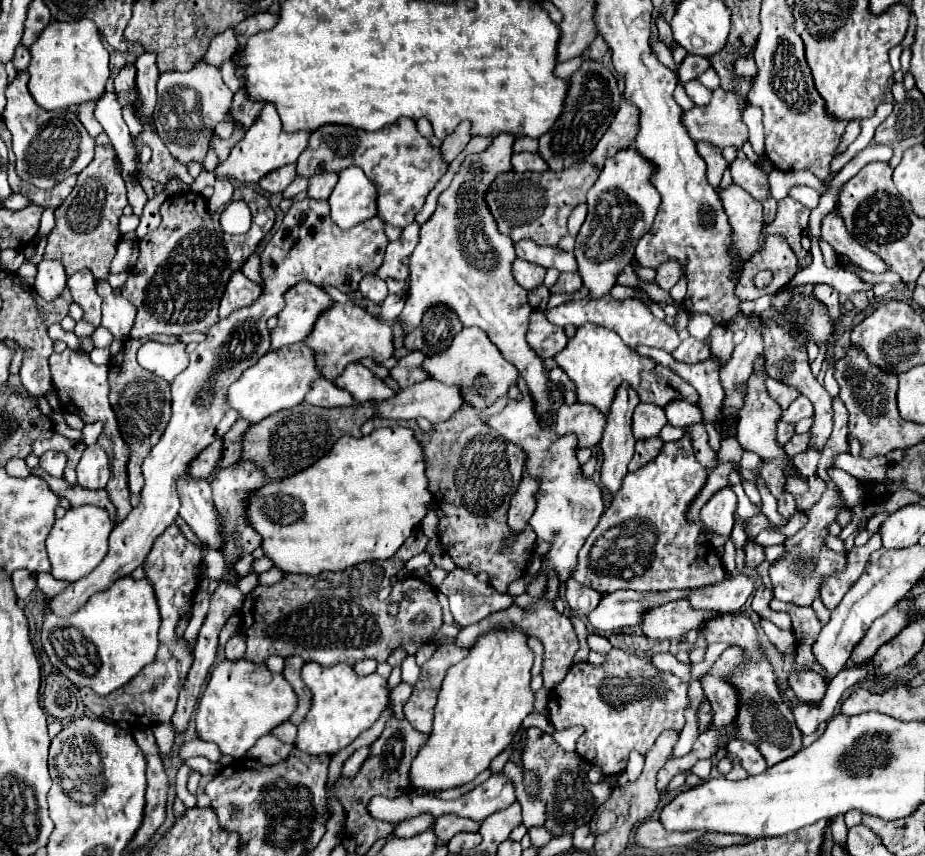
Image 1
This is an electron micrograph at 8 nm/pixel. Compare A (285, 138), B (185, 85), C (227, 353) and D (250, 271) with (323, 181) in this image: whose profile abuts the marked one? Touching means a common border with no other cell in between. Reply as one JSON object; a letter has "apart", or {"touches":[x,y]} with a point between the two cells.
{"A":"apart","B":"apart","C":{"touches":[317,199]},"D":"apart"}

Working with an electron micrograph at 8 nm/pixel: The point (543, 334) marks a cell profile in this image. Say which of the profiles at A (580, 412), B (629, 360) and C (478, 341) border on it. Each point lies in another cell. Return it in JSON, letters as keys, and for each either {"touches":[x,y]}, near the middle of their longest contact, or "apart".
{"A":"apart","B":{"touches":[563,349]},"C":"apart"}

